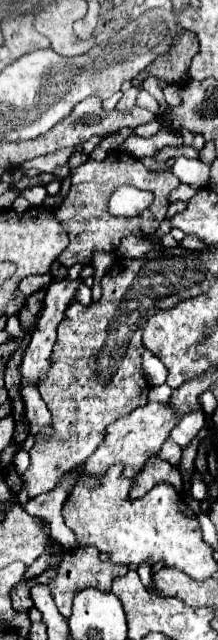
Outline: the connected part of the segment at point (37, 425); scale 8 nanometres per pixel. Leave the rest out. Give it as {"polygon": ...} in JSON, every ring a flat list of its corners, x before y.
{"polygon":[[23,384,21,396,23,396,23,402,25,402,25,416,27,416,27,422,29,422,29,434,31,436,43,434,49,440,49,436,53,434,51,414,47,410,43,398,39,396,37,386]]}

